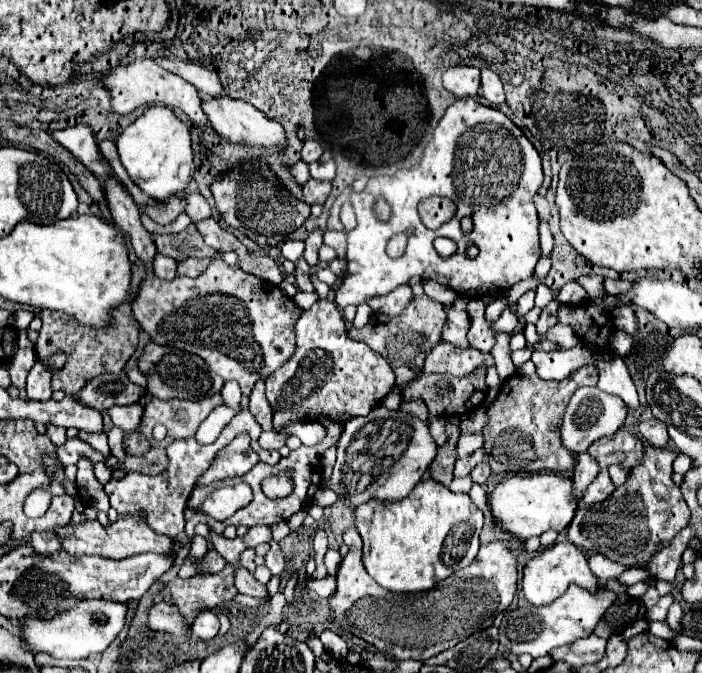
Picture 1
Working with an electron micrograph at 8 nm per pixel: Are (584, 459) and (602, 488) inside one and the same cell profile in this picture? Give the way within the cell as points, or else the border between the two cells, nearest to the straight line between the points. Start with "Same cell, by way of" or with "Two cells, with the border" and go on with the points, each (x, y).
Two cells, with the border (581, 502), (582, 495), (584, 495), (587, 486), (589, 486), (589, 484), (597, 477), (597, 474), (599, 474), (600, 469)

